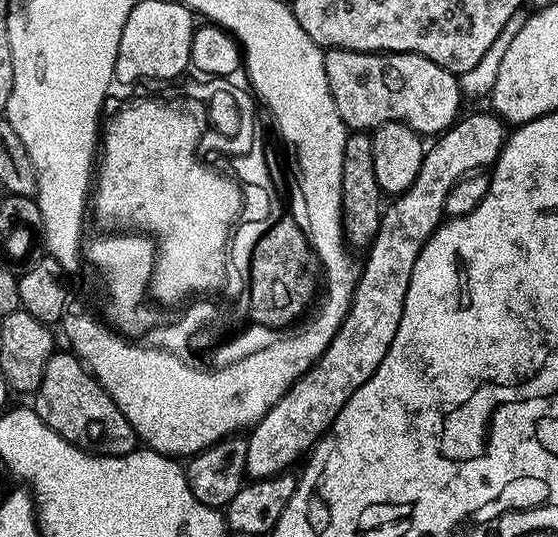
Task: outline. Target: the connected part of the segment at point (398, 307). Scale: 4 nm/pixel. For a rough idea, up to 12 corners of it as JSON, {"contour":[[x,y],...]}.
{"contour":[[465,113],[380,215],[320,359],[247,431],[246,475],[291,471],[374,376],[450,188],[491,167],[499,114]]}

